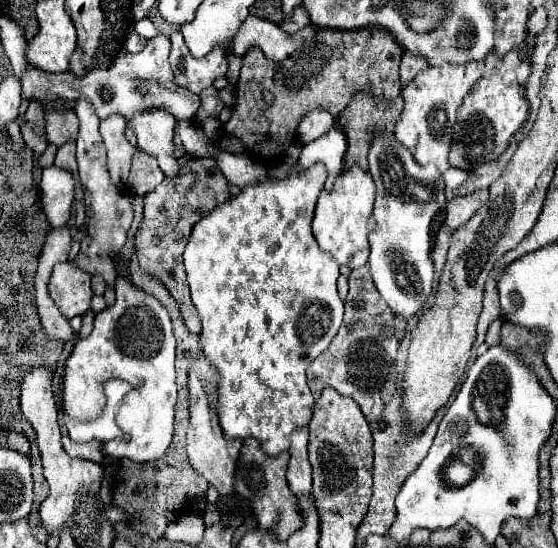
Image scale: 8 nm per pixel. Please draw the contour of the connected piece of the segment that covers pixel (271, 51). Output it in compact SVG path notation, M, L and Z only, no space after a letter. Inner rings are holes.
M249 16L237 32L237 38L233 42L233 52L237 56L243 56L249 46L257 44L269 60L283 60L289 58L299 46L303 46L305 40L313 38L315 32L317 26L309 24L295 34L287 34L269 20Z

